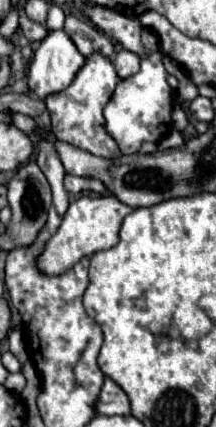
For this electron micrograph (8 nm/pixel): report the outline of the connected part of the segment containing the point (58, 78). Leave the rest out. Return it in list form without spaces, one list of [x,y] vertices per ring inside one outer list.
[[[53,31],[47,35],[33,55],[29,65],[27,85],[31,93],[45,99],[51,93],[59,93],[73,81],[73,75],[81,69],[85,57],[65,31]]]

